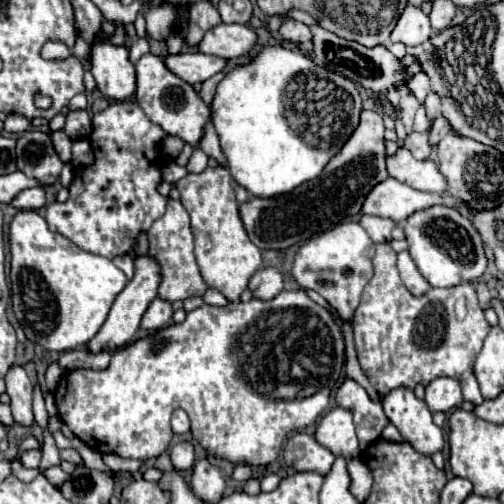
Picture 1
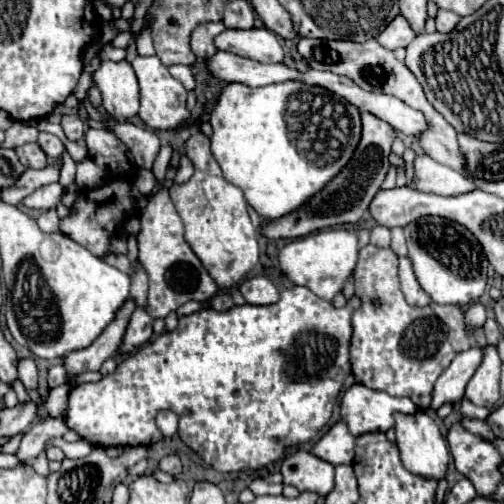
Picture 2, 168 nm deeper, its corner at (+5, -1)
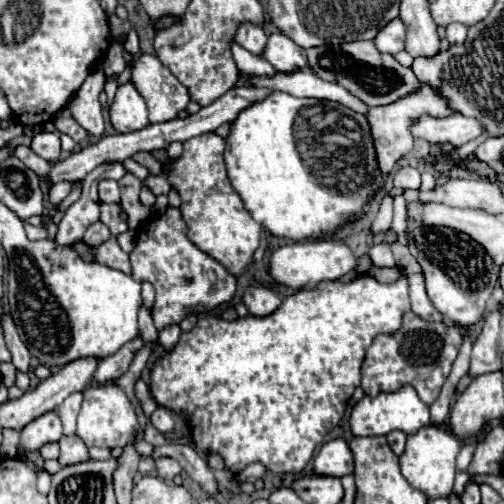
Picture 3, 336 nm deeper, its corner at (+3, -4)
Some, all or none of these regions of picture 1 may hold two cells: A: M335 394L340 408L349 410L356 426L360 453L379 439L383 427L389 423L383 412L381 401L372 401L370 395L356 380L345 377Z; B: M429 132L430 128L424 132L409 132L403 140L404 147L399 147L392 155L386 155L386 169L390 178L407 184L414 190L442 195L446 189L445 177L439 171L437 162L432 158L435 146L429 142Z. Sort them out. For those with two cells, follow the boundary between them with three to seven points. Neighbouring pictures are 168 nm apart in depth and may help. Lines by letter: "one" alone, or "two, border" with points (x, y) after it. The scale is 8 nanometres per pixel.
A: one
B: two, border (403, 147), (416, 159), (424, 160), (431, 158)

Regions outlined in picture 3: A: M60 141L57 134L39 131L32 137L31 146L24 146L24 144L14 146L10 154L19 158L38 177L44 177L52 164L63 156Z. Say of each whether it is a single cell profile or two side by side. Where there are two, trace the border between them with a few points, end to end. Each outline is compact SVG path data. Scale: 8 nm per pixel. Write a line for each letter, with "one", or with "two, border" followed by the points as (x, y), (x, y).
A: two, border (31, 146), (36, 153), (52, 163)

